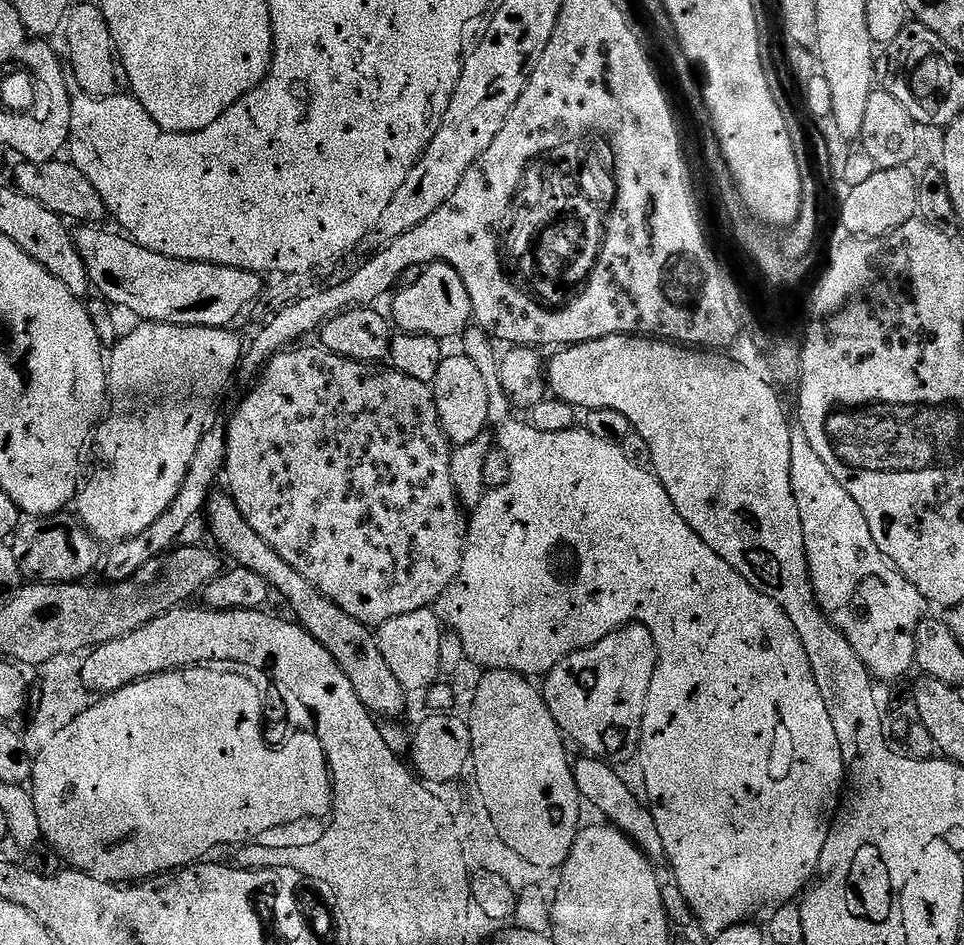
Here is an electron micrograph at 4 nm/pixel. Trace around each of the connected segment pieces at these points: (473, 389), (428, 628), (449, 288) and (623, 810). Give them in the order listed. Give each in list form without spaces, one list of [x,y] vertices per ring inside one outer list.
[[[463,354],[445,355],[430,387],[436,398],[440,425],[449,444],[459,446],[485,435],[489,427],[488,416],[494,412],[494,396],[490,391],[490,381],[481,377],[481,372],[470,358]]]
[[[431,607],[414,610],[410,614],[398,614],[398,618],[390,618],[379,625],[375,633],[378,650],[382,650],[382,658],[386,658],[394,678],[398,678],[405,693],[423,693],[437,683],[441,675],[438,646],[441,645],[442,620]]]
[[[437,262],[427,265],[420,274],[409,288],[401,287],[391,297],[391,323],[400,332],[422,334],[441,342],[447,342],[451,336],[459,337],[473,323],[473,318],[470,294],[466,294],[466,284],[462,282],[458,270],[449,264]]]
[[[584,754],[584,757],[573,763],[572,773],[574,782],[580,791],[581,801],[593,804],[601,812],[603,819],[611,824],[613,828],[620,829],[639,846],[648,859],[653,862],[664,860],[664,847],[662,838],[658,835],[658,826],[652,817],[652,810],[639,795],[632,793],[632,788],[615,772],[609,761],[591,754]]]

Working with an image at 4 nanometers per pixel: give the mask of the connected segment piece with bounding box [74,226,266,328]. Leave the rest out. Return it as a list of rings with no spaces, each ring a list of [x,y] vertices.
[[[80,226],[75,229],[74,239],[76,249],[82,258],[82,266],[86,266],[86,274],[88,275],[88,283],[93,289],[96,288],[109,300],[110,304],[115,307],[126,307],[127,310],[132,310],[134,314],[140,316],[141,321],[155,322],[158,324],[177,324],[178,326],[198,326],[199,328],[226,328],[235,325],[235,320],[239,318],[240,311],[242,313],[251,306],[260,296],[260,292],[265,288],[265,281],[262,279],[259,272],[247,272],[241,268],[234,266],[222,266],[221,264],[207,264],[206,262],[194,262],[193,260],[179,260],[178,258],[170,258],[158,254],[154,250],[146,250],[137,244],[135,240],[129,240],[127,235],[121,234],[119,231],[107,232],[106,229],[100,228],[104,226]]]

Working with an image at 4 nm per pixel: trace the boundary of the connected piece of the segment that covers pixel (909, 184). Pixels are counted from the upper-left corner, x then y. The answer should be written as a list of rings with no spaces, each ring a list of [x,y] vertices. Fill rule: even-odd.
[[[907,167],[903,168],[882,168],[862,186],[848,188],[848,197],[840,208],[840,220],[844,223],[845,233],[856,238],[871,238],[874,236],[885,236],[887,232],[905,224],[907,220],[917,215],[916,211],[916,181],[915,175],[908,173]]]

